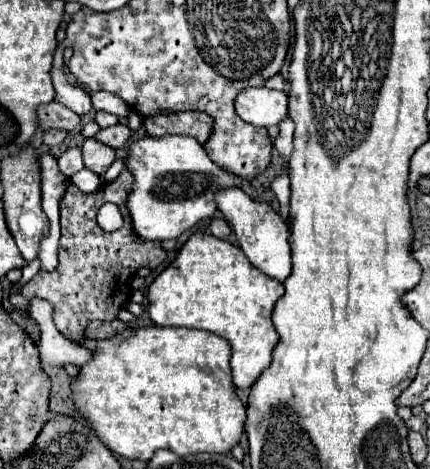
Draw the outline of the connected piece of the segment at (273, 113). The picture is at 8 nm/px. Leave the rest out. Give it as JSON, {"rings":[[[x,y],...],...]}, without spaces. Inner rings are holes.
{"rings":[[[266,87],[244,89],[234,99],[236,113],[242,121],[268,127],[278,125],[288,115],[288,95],[284,91],[272,91]]]}

